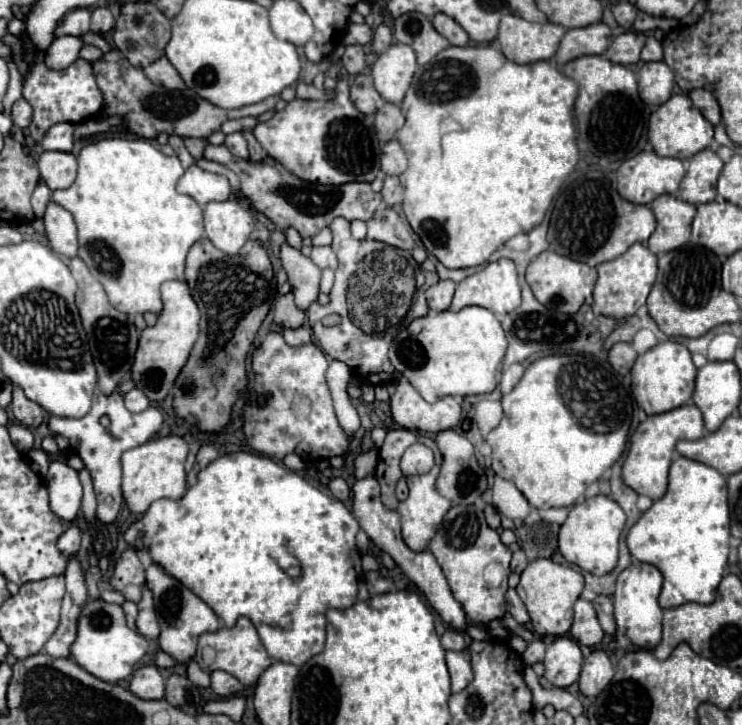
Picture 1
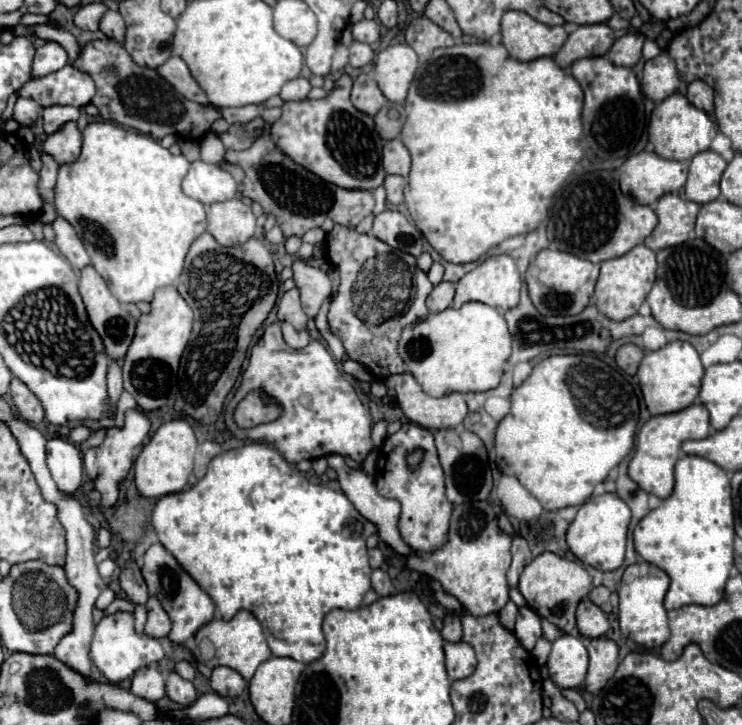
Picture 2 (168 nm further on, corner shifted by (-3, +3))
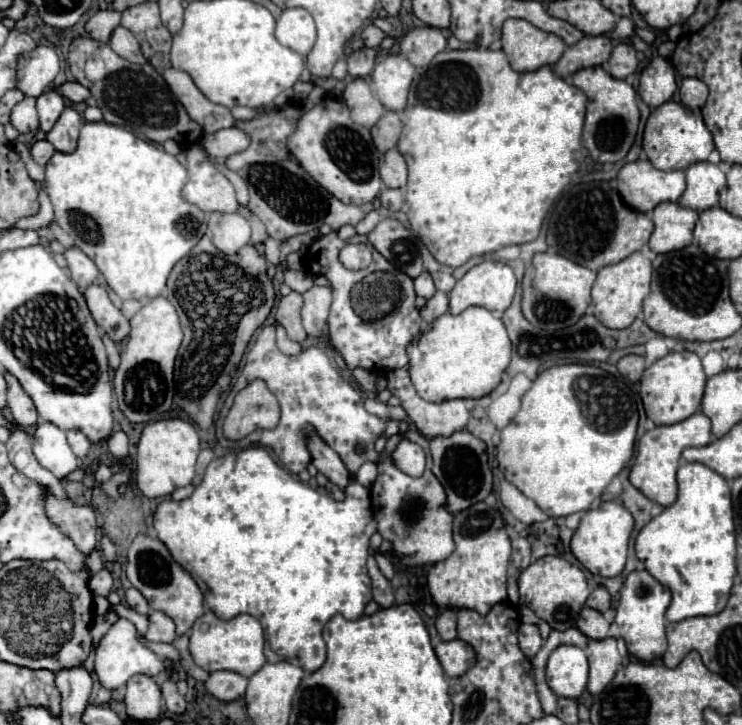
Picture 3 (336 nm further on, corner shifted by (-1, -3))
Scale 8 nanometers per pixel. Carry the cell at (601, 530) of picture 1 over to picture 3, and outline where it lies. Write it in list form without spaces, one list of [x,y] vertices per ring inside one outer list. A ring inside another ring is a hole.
[[[618,501],[600,503],[600,507],[586,511],[586,515],[582,517],[580,527],[572,537],[572,545],[570,545],[572,553],[592,575],[616,577],[622,573],[626,565],[626,553],[628,553],[628,541],[632,529],[634,529],[632,513],[622,503]]]

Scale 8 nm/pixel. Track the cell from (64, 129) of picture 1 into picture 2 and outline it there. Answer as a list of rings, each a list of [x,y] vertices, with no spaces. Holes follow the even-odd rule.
[[[54,105],[54,107],[48,107],[44,109],[44,131],[46,135],[52,135],[56,133],[64,123],[68,121],[78,121],[80,117],[80,109],[76,107],[60,107],[60,105]]]

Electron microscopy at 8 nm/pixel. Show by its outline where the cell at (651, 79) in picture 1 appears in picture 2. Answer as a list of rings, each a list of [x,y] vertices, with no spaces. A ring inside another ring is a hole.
[[[662,51],[658,57],[646,61],[644,77],[642,77],[642,91],[650,101],[654,101],[654,103],[664,101],[666,97],[670,97],[676,91],[678,83],[680,83],[680,79],[676,73],[676,65],[668,57],[666,51]]]

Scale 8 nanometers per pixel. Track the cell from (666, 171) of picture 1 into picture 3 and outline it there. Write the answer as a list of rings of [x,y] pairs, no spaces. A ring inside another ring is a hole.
[[[650,161],[626,163],[618,171],[618,191],[622,199],[640,213],[650,213],[664,201],[678,201],[684,189],[685,171],[660,171]]]

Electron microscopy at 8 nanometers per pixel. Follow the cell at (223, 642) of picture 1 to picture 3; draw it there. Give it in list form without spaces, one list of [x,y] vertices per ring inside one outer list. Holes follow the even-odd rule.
[[[206,611],[190,629],[190,655],[194,663],[208,673],[212,671],[236,671],[240,675],[254,675],[264,663],[264,631],[256,617],[252,615],[236,615],[234,619],[220,619],[212,611]]]

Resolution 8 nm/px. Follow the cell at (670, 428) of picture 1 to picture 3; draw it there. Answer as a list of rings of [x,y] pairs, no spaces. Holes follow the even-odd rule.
[[[694,413],[692,417],[674,423],[674,425],[664,425],[648,431],[640,443],[638,443],[638,457],[630,469],[630,483],[642,491],[650,501],[660,503],[664,507],[672,505],[678,495],[678,485],[676,485],[676,469],[680,455],[686,447],[702,447],[710,443],[710,419],[704,413]]]

